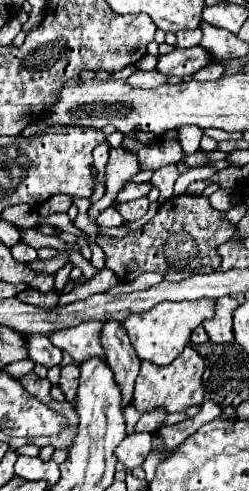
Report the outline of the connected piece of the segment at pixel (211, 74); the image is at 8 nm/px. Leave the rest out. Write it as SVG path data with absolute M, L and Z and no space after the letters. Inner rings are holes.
M212 63L194 73L192 78L196 81L215 81L218 80L223 73L224 67L220 63Z

